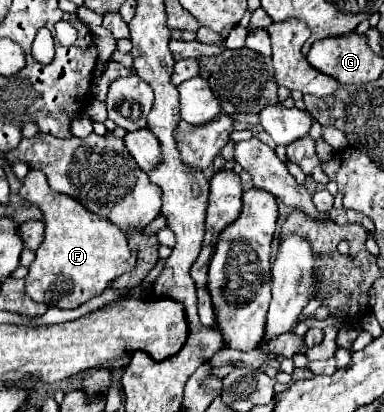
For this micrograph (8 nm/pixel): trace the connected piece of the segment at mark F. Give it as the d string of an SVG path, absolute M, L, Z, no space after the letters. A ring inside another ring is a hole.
M29 170L19 194L39 206L45 220L45 240L25 278L25 290L35 302L45 302L55 308L77 308L93 296L99 296L115 278L135 268L137 252L129 248L119 226L91 214L75 198L51 190L41 170Z

